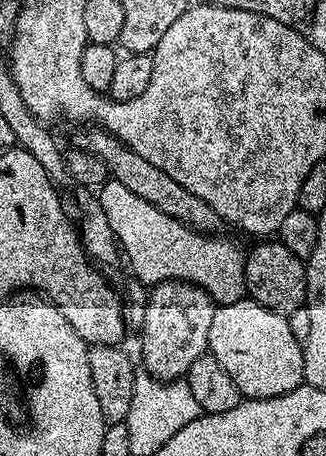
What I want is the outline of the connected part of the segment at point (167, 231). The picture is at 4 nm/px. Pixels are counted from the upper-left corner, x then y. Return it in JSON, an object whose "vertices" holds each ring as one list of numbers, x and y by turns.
{"vertices":[[112,178,105,181,99,189,99,199,107,222,117,236,120,251,129,259,129,268,142,285,162,284,164,280,185,280,197,284,213,299,214,304,230,304,246,299,245,290,245,252,237,249,221,234,206,234,188,228,183,222,155,210,151,202,143,202,119,186]]}

